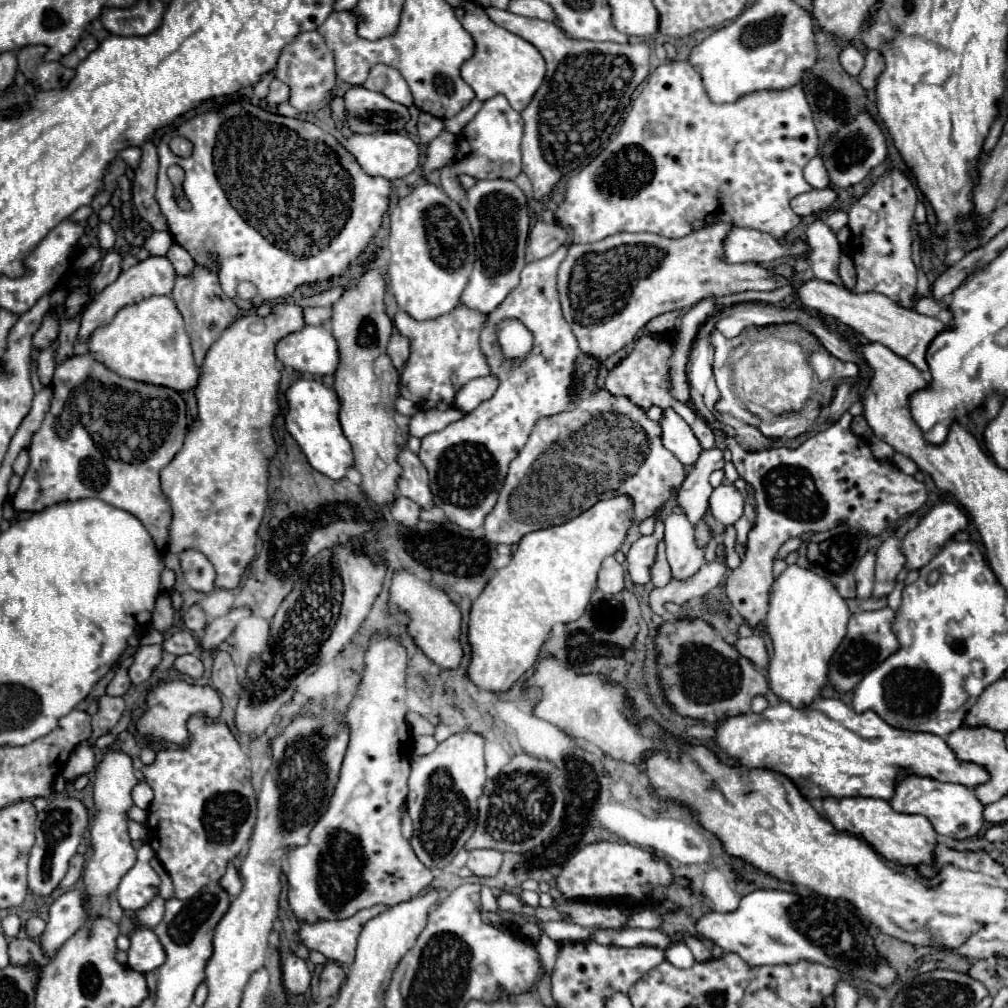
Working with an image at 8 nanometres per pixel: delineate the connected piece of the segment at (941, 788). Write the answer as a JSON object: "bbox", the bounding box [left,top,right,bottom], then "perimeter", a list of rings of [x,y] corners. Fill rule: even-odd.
{"bbox":[889,773,985,839],"perimeter":[[[913,773],[899,775],[895,783],[895,793],[889,799],[889,803],[897,813],[927,817],[939,835],[953,837],[953,839],[969,839],[977,835],[985,823],[983,821],[985,807],[969,787],[959,785],[959,783],[941,783],[937,779],[919,777]]]}

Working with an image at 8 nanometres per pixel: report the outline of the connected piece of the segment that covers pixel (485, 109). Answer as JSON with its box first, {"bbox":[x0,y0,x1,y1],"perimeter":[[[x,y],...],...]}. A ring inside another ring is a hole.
{"bbox":[441,95,523,203],"perimeter":[[[495,95],[483,101],[479,113],[463,127],[457,149],[457,161],[453,159],[441,169],[441,189],[457,203],[465,201],[465,191],[457,175],[469,175],[473,179],[515,179],[521,173],[521,135],[523,119],[503,95]]]}

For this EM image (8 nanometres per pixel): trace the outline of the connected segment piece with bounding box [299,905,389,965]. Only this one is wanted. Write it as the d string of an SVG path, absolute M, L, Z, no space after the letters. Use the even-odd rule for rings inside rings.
M375 905L343 921L301 923L299 937L307 945L307 949L319 951L327 959L337 961L341 965L351 965L355 959L355 947L357 947L357 939L363 925L387 909L389 909L387 905Z

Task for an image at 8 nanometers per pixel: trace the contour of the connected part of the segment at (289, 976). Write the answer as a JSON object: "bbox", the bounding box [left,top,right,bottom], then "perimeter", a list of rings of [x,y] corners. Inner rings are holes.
{"bbox":[281,953,311,995],"perimeter":[[[287,953],[281,969],[283,969],[283,985],[289,993],[297,995],[309,989],[311,975],[307,969],[307,963],[301,957],[297,957],[295,953]]]}

